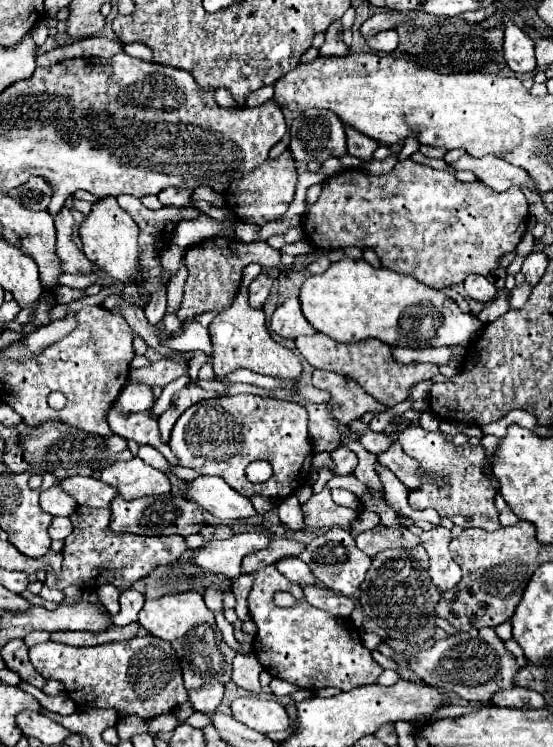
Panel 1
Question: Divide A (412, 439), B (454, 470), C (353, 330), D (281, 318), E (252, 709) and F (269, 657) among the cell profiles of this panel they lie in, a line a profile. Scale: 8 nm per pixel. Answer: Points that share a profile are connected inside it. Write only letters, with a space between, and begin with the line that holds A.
A B
C
D
E
F

